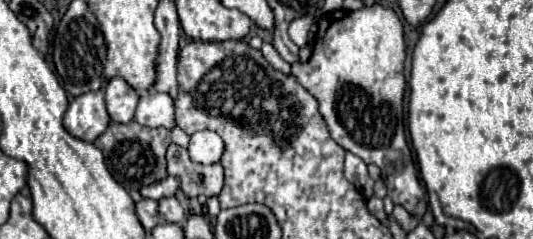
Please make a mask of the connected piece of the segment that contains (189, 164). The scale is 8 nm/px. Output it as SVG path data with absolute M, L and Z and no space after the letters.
M172 144L166 154L168 160L168 172L172 176L180 178L180 188L186 196L196 198L200 194L204 196L218 196L224 186L224 170L220 164L204 166L190 160L188 150L180 148L178 144Z

